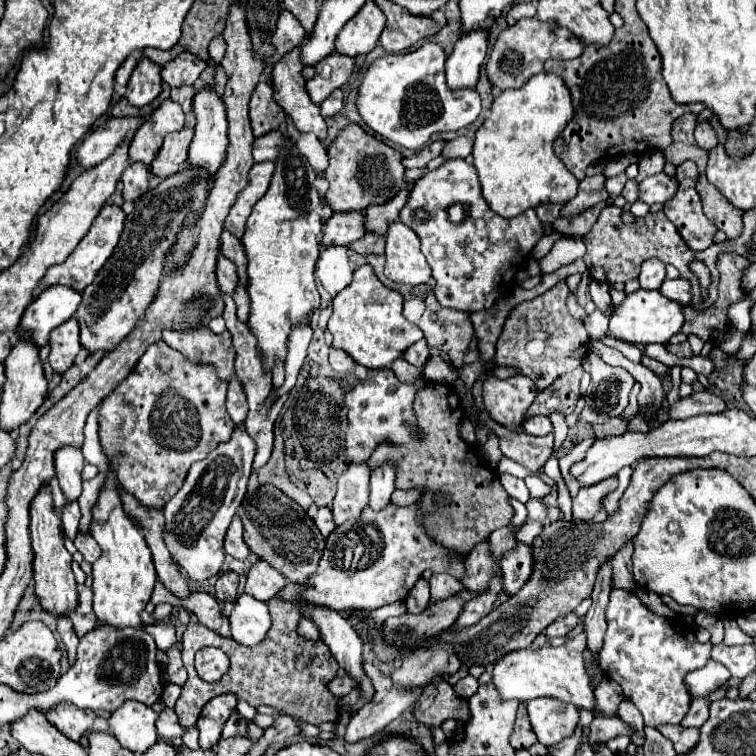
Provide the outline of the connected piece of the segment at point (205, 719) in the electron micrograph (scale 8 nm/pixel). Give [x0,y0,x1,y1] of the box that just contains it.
[198,692,238,750]

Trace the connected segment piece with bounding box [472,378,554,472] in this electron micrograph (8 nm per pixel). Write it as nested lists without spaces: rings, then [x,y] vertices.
[[[478,378],[474,382],[474,400],[476,400],[476,406],[480,408],[480,418],[484,422],[484,428],[476,428],[478,430],[478,442],[484,444],[486,442],[486,434],[488,430],[494,430],[500,438],[500,450],[506,458],[522,464],[524,468],[528,468],[530,472],[538,472],[544,468],[546,460],[552,456],[552,444],[554,444],[554,436],[548,434],[548,436],[542,436],[542,438],[536,438],[536,436],[528,436],[524,432],[514,432],[514,430],[508,430],[508,428],[502,428],[498,426],[492,418],[488,418],[484,406],[482,406],[482,400],[480,400],[480,382],[482,378]]]

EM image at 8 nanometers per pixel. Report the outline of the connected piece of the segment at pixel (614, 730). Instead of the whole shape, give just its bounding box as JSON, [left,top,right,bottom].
[588,718,634,742]

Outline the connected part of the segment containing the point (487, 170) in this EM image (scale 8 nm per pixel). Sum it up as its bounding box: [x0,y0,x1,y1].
[474,74,578,218]

